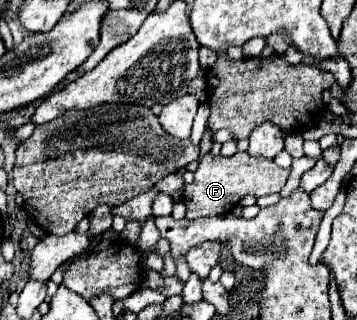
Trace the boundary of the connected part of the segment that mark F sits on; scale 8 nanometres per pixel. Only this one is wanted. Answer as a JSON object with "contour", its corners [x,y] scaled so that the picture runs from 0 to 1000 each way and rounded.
{"contour":[[[689,472],[661,478],[655,491],[605,491],[577,478],[560,491],[555,528],[543,541],[543,566],[515,584],[510,634],[521,641],[521,684],[577,678],[577,672],[633,672],[650,647],[689,609],[739,616],[756,603],[784,603],[807,559],[807,528],[784,528],[762,497],[717,497]]]}

